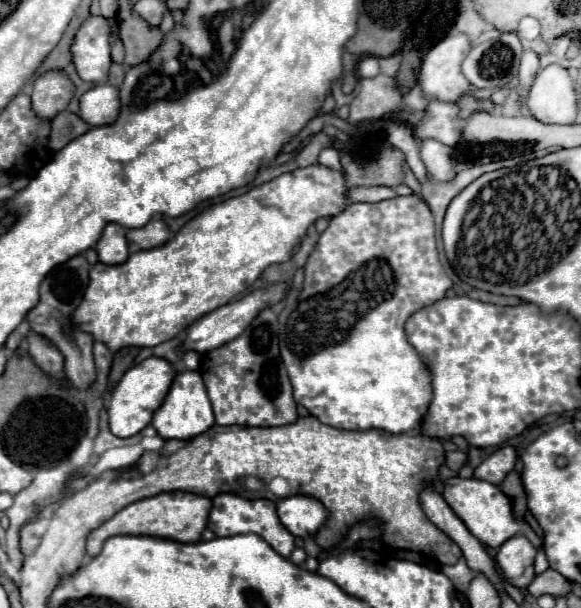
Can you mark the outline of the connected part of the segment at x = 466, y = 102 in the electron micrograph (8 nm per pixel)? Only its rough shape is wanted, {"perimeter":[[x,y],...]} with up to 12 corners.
{"perimeter":[[463,95],[459,117],[467,119],[475,111],[493,111],[489,99]]}

